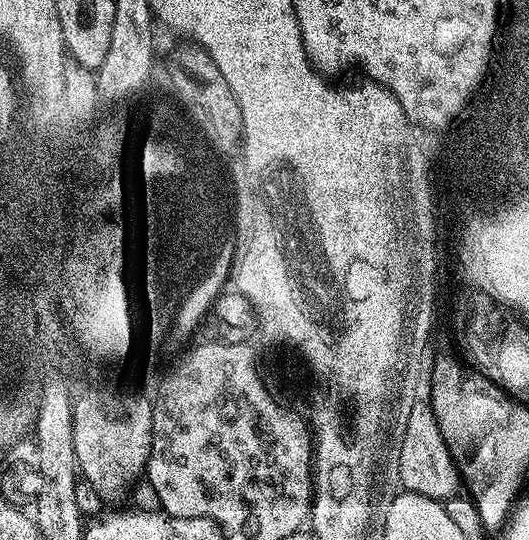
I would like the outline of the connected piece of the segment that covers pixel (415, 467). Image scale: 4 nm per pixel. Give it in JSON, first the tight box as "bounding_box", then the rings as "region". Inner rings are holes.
{"bounding_box":[400,404,462,502],"region":[[[419,404],[408,418],[404,441],[401,444],[400,484],[407,493],[428,496],[429,499],[444,502],[457,495],[457,488],[462,484],[461,475],[454,458],[448,452],[443,436],[440,435],[439,425],[434,421],[433,413],[426,410],[426,407]]]}

